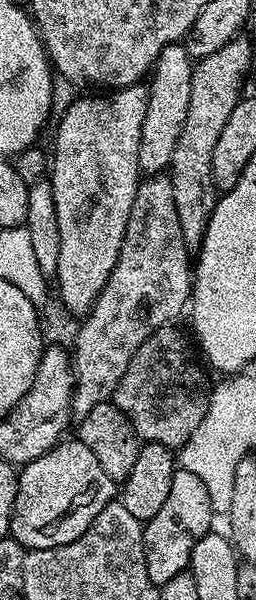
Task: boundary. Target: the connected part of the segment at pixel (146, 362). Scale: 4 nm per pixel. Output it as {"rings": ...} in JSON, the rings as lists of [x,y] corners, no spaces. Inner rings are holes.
{"rings":[[[167,325],[152,333],[152,337],[136,349],[128,369],[124,369],[124,377],[120,377],[116,385],[112,401],[120,413],[132,421],[139,440],[179,449],[204,420],[210,396],[206,383],[207,368],[200,362],[191,336],[174,326],[178,325]]]}

